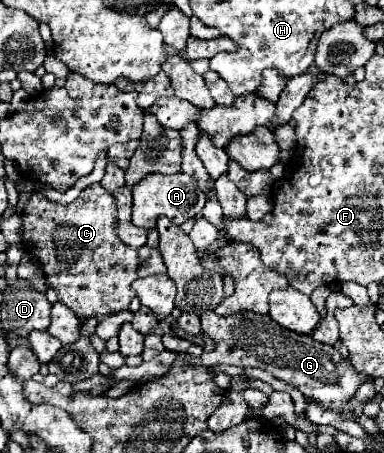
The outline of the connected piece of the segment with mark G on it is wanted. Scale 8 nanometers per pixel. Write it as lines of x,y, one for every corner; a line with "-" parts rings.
204,311
200,319
204,333
216,343
216,351
189,357
186,362
191,365
212,367
218,363
226,363
238,367
258,367
272,373
276,379
294,385
304,393
306,399
320,403
332,411
348,409
348,401
354,397
356,389
368,379
364,371
358,375
358,371
354,371
354,367
338,353
336,347
322,345
310,335
286,331
284,327
278,327
278,323
270,319
270,315
244,311
220,317
214,311

